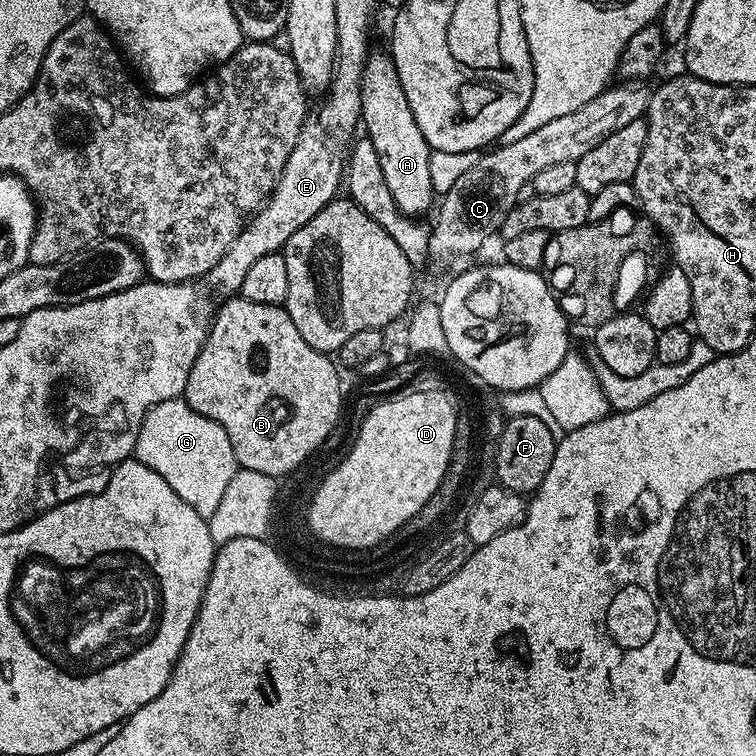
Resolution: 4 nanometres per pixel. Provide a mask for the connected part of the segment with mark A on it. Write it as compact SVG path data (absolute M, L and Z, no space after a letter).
M369 51L368 61L362 70L362 106L360 118L366 138L378 150L378 162L382 162L382 178L386 178L386 186L390 190L390 198L402 210L404 216L423 217L423 212L434 204L434 193L430 186L430 154L426 138L422 138L422 130L418 130L418 122L414 122L414 110L410 110L410 102L406 102L406 90L402 90L402 78L398 78L398 70L394 66L391 55L387 51Z

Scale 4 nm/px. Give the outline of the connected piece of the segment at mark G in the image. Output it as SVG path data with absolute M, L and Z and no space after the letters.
M183 398L158 402L149 410L138 430L134 456L146 466L150 466L154 474L162 477L170 486L170 490L174 490L174 494L182 498L182 502L194 506L194 510L198 510L198 514L205 518L212 516L214 510L218 510L218 504L222 502L222 494L226 494L226 486L230 486L230 480L238 470L234 446L230 446L230 438L226 438L226 430L222 430L218 422L198 414L198 410L191 408Z

